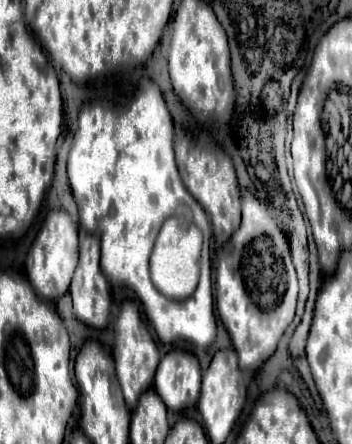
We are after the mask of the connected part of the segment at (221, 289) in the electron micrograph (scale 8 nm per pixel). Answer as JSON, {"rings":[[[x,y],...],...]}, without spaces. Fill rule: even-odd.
{"rings":[[[247,193],[241,199],[241,227],[227,245],[219,249],[215,261],[217,311],[239,355],[239,369],[259,371],[275,353],[281,335],[293,321],[299,287],[283,231],[277,227],[267,207],[253,195]]]}

